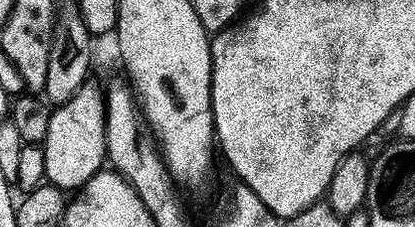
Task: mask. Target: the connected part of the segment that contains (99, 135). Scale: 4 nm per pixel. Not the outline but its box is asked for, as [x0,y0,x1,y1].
[43,82,107,190]

